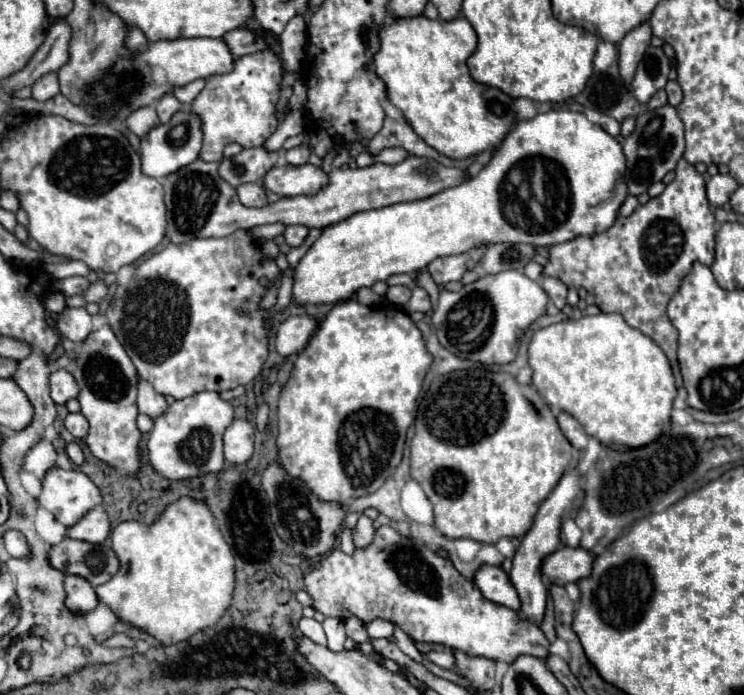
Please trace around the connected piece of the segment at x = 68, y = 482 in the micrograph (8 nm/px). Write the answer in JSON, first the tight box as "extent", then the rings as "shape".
{"extent":[39,467,101,527],"shape":[[[51,467],[43,477],[39,505],[55,515],[65,527],[75,525],[89,509],[101,503],[97,485],[81,471],[65,471]]]}

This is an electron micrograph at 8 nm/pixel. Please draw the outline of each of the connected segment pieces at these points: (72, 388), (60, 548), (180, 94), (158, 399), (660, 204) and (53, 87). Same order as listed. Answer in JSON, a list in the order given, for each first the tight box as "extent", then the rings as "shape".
[{"extent":[49,369,79,405],"shape":[[[65,369],[51,373],[49,385],[51,385],[51,397],[59,405],[65,405],[69,399],[75,399],[79,395],[79,385],[75,377]]]},{"extent":[47,539,119,587],"shape":[[[63,539],[47,553],[49,565],[63,575],[79,575],[93,587],[107,583],[119,571],[119,559],[109,545],[93,545],[77,539]]]},{"extent":[173,79,205,105],"shape":[[[197,79],[197,81],[191,81],[189,85],[183,85],[183,87],[173,89],[173,95],[175,95],[183,105],[191,105],[191,103],[195,101],[195,97],[201,93],[203,87],[205,87],[205,79]]]},{"extent":[137,379,167,419],"shape":[[[139,379],[139,385],[137,385],[137,407],[139,407],[139,413],[145,413],[151,419],[155,419],[167,409],[167,401],[147,381]]]},{"extent":[543,159,715,387],"shape":[[[685,159],[675,169],[675,179],[665,191],[639,205],[629,217],[617,221],[593,237],[575,237],[551,247],[543,277],[557,277],[567,287],[585,287],[595,295],[603,313],[619,313],[625,321],[651,337],[667,355],[677,387],[683,379],[677,365],[677,329],[667,317],[667,303],[679,289],[683,277],[695,261],[713,263],[715,255],[715,217],[705,197],[703,175]]]},{"extent":[33,73,59,101],"shape":[[[47,73],[33,85],[33,99],[37,101],[47,101],[47,99],[53,99],[55,95],[59,95],[57,73]]]}]

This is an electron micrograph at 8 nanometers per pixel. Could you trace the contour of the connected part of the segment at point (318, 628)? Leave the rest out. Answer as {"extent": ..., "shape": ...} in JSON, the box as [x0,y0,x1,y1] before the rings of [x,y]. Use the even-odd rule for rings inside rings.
{"extent":[299,619,327,645],"shape":[[[301,619],[301,621],[299,621],[299,629],[301,629],[301,633],[303,633],[307,639],[311,639],[313,643],[317,643],[317,645],[325,645],[325,643],[327,643],[325,633],[323,633],[323,625],[317,623],[315,619]]]}

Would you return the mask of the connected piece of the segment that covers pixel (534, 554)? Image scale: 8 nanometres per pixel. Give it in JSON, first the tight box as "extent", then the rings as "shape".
{"extent":[509,471,583,623],"shape":[[[569,471],[561,477],[561,481],[557,483],[557,487],[551,491],[551,495],[541,503],[533,527],[527,531],[527,535],[521,539],[515,557],[513,557],[513,567],[509,571],[509,579],[513,589],[519,595],[521,607],[517,611],[519,617],[527,619],[527,621],[537,621],[541,623],[545,617],[545,605],[547,605],[547,587],[543,585],[543,575],[541,575],[541,561],[545,555],[553,553],[557,549],[559,541],[559,531],[561,531],[561,523],[563,519],[567,519],[573,511],[577,511],[581,507],[583,501],[583,489],[581,489],[581,477],[577,471]]]}

